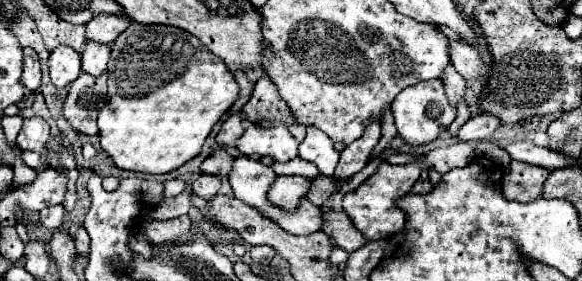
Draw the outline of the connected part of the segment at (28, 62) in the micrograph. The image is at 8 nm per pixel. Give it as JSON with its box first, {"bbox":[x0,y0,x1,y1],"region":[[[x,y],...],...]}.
{"bbox":[21,48,41,92],"region":[[[23,48],[23,76],[21,82],[29,92],[39,90],[41,86],[41,66],[39,66],[39,54],[33,48]]]}

